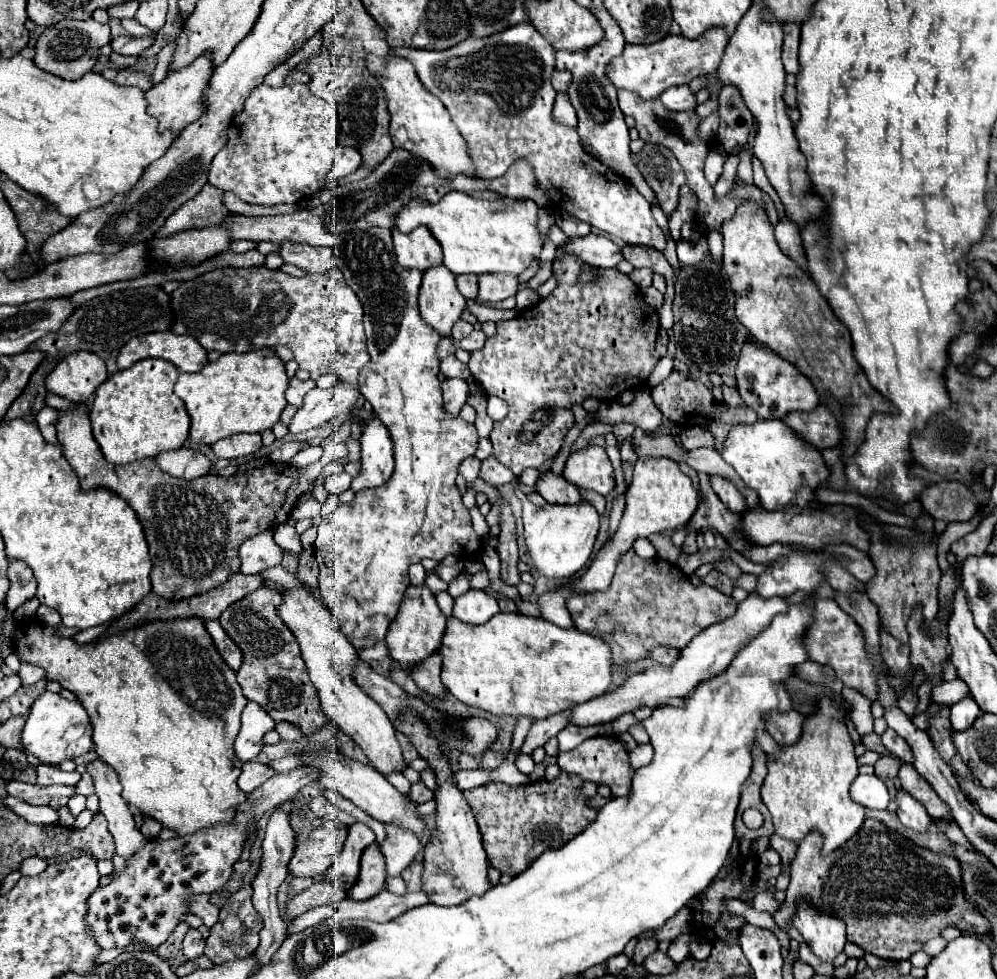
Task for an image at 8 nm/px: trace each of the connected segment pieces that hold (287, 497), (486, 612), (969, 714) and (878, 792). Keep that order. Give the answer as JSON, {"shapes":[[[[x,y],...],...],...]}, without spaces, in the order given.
{"shapes":[[[[83,403],[77,407],[79,409],[73,413],[59,411],[57,439],[65,457],[79,475],[81,489],[107,487],[121,495],[139,515],[153,559],[153,593],[165,599],[187,599],[223,585],[231,573],[239,571],[237,551],[241,543],[285,523],[301,495],[313,489],[323,467],[341,453],[337,449],[331,451],[327,441],[323,445],[323,457],[305,469],[291,467],[287,463],[265,463],[245,475],[205,475],[191,481],[163,473],[155,459],[137,461],[137,469],[135,465],[127,465],[113,471],[115,465],[105,461],[91,435],[87,407]]],[[[469,589],[467,593],[459,595],[453,607],[453,617],[471,625],[481,625],[489,621],[495,613],[499,613],[495,597],[491,597],[481,589]]],[[[965,697],[959,703],[951,705],[951,725],[955,731],[965,731],[979,715],[981,715],[981,709],[971,697]]],[[[857,775],[851,785],[851,797],[871,811],[887,809],[891,799],[885,783],[877,775]]]]}

